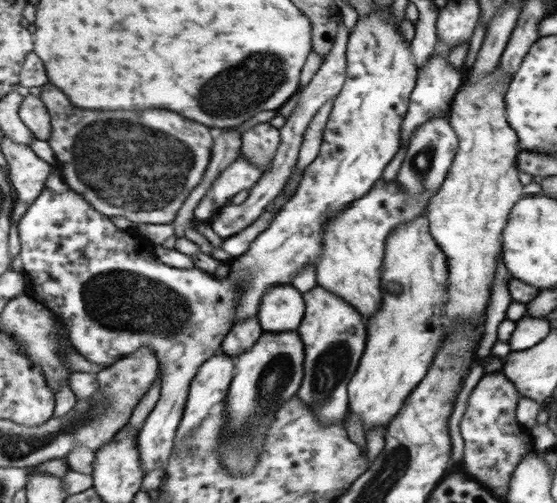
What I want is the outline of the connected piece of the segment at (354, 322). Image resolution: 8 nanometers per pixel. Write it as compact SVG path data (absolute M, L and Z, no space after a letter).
M315 286L305 293L305 298L309 298L309 318L305 318L301 330L296 330L304 344L304 375L296 396L305 402L305 406L312 407L325 426L339 424L341 420L347 420L347 384L355 374L365 348L365 324L361 314L324 287Z

